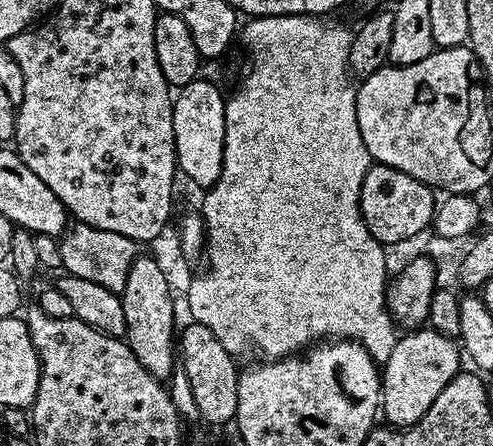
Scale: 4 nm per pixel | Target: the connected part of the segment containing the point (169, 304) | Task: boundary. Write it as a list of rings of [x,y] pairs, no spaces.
[[[136,258],[121,297],[127,325],[125,341],[133,356],[141,360],[141,364],[154,378],[170,379],[177,369],[177,326],[175,330],[175,302],[171,299],[171,282],[162,264],[155,258]]]

